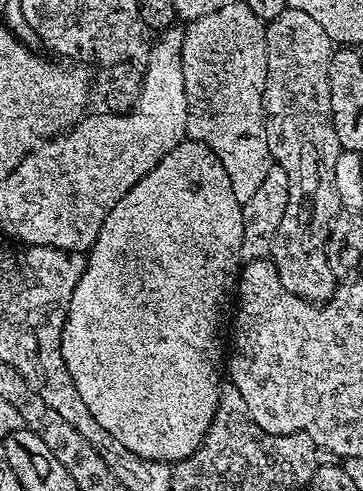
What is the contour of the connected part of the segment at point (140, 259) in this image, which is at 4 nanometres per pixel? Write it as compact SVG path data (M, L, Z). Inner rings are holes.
M190 138L181 141L179 146L175 146L175 150L171 150L171 154L167 154L159 162L159 166L155 166L155 170L151 170L139 182L135 182L135 186L131 186L131 190L127 190L127 194L123 198L119 198L119 202L115 206L115 210L111 210L111 214L107 214L107 218L103 222L103 226L99 230L99 238L95 238L93 247L89 249L85 256L85 269L79 278L79 282L75 286L75 290L71 294L71 302L65 307L65 321L61 329L61 357L67 366L67 374L71 374L71 382L75 386L75 390L79 390L79 398L83 398L83 406L85 412L91 418L95 418L95 422L99 422L101 429L114 441L117 440L129 452L134 452L141 459L141 462L148 461L166 461L176 462L178 460L186 460L193 451L201 445L203 438L207 434L207 430L213 425L213 415L217 409L217 403L223 391L223 383L221 384L221 376L223 380L223 372L217 367L222 367L223 361L227 356L227 325L231 320L231 297L235 292L235 281L239 276L239 265L241 259L241 243L243 242L243 214L241 213L241 205L235 198L235 190L231 190L231 178L227 178L227 170L223 170L223 162L219 162L219 158L205 144L201 144Z

